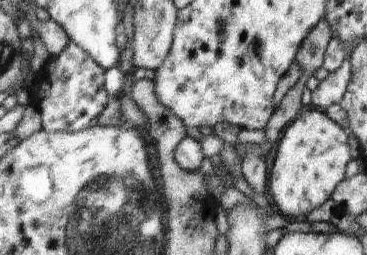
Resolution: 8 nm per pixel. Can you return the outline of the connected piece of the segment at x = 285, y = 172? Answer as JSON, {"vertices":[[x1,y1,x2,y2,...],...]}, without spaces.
{"vertices":[[303,108,283,132,283,138,277,146,273,168,268,175,268,190,273,195,274,208,283,216,305,218,330,198,337,184,345,178,345,168,350,160,350,142,345,129,329,118,325,111]]}

